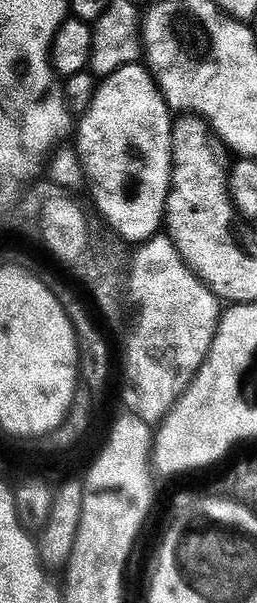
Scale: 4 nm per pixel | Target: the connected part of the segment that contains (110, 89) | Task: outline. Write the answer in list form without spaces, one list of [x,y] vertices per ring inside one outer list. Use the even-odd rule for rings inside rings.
[[[135,64],[132,66],[125,66],[120,68],[120,72],[108,75],[107,78],[101,79],[99,88],[94,94],[92,104],[88,108],[86,114],[81,115],[78,126],[78,144],[76,143],[76,151],[79,160],[82,162],[82,169],[84,171],[84,178],[87,183],[91,182],[90,190],[94,193],[94,202],[98,205],[98,210],[101,217],[104,219],[105,225],[110,230],[118,234],[119,237],[127,243],[141,244],[147,238],[154,237],[163,229],[164,219],[166,217],[166,201],[170,195],[170,176],[174,173],[174,135],[176,127],[170,123],[172,111],[170,105],[167,104],[166,98],[162,91],[158,89],[158,83],[151,71],[145,65]]]

